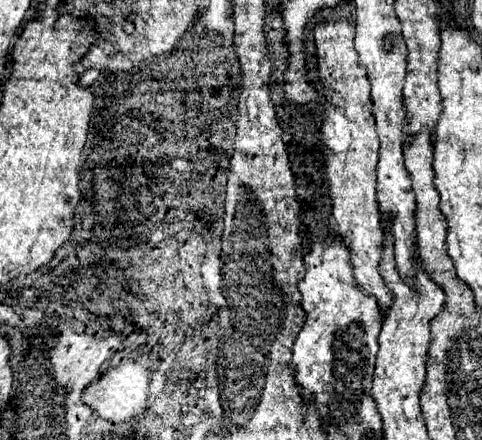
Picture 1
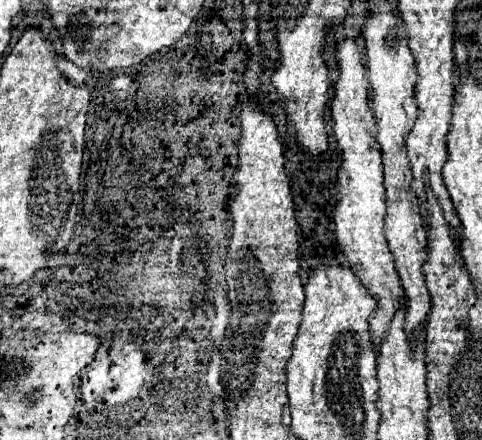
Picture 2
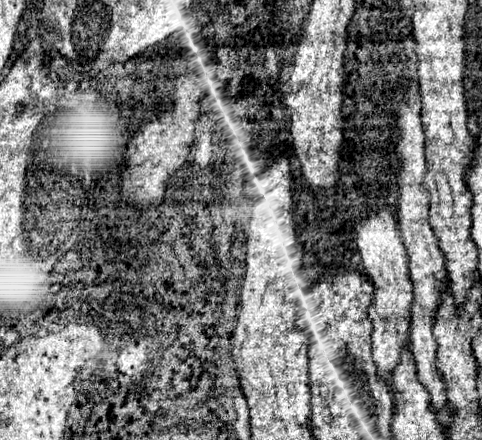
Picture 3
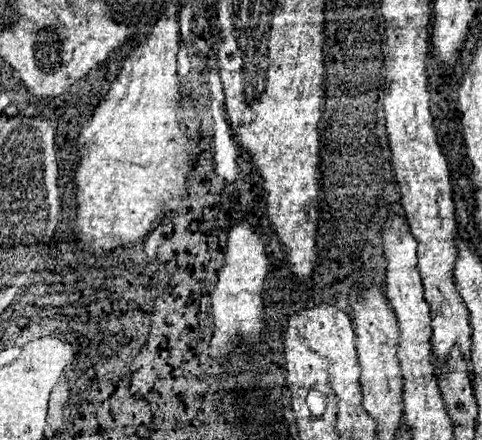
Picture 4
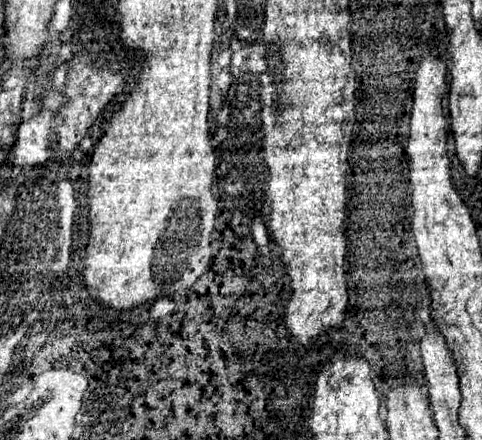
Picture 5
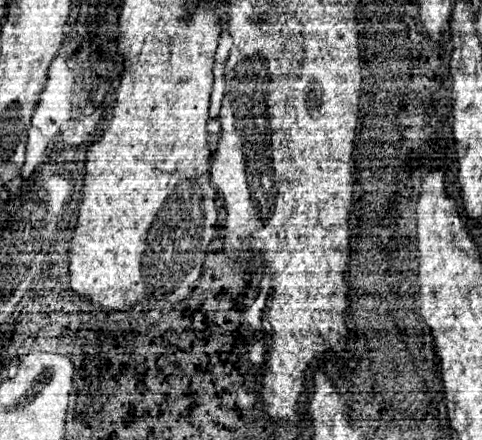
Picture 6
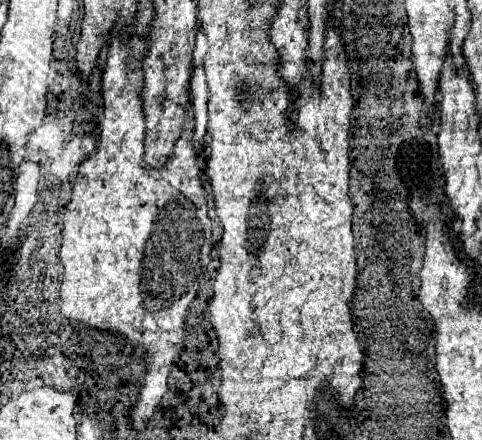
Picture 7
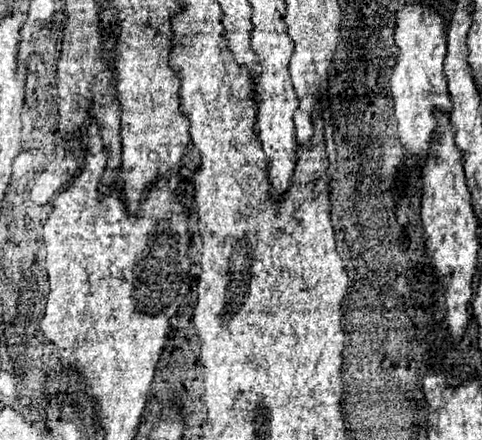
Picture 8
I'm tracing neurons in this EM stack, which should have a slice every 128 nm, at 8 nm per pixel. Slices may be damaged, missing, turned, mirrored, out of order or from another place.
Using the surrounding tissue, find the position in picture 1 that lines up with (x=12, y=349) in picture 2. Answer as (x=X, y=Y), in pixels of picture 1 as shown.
(x=15, y=369)

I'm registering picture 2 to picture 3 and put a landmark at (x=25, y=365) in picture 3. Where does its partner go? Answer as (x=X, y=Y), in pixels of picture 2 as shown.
(x=15, y=380)

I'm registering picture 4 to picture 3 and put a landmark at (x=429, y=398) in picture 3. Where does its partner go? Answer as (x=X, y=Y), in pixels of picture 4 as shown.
(x=412, y=403)

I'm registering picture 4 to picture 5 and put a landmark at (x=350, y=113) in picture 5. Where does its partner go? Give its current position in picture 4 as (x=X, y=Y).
(x=328, y=85)

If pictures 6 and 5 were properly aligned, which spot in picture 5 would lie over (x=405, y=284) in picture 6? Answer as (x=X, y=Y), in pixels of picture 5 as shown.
(x=408, y=292)

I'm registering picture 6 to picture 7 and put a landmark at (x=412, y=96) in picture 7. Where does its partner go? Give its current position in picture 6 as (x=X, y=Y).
(x=418, y=103)

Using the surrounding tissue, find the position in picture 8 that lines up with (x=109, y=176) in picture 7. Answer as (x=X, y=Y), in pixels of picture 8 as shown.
(x=94, y=180)

